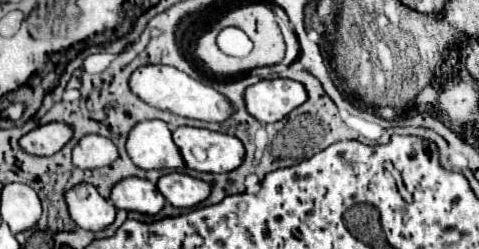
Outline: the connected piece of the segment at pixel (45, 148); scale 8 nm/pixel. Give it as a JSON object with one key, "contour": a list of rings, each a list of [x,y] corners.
{"contour":[[[47,123],[41,125],[33,131],[29,131],[27,135],[23,135],[19,139],[19,145],[23,151],[37,155],[37,157],[51,157],[57,151],[61,151],[61,147],[71,139],[71,129],[63,123]]]}

